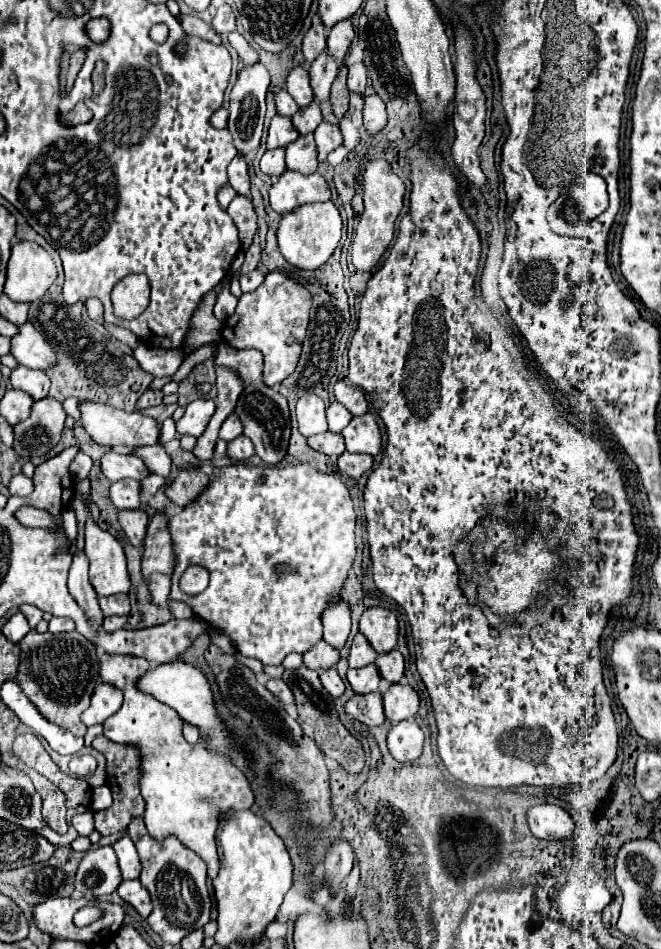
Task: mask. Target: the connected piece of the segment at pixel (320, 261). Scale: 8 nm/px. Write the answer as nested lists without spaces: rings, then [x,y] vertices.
[[[332,201],[302,205],[292,213],[284,215],[280,221],[280,227],[278,227],[280,251],[284,259],[298,269],[318,269],[330,259],[330,255],[338,247],[340,229],[342,229],[340,213]]]

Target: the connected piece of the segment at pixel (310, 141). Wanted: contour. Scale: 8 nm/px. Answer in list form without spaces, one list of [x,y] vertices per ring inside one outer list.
[[[312,135],[298,137],[294,143],[286,147],[286,167],[290,171],[298,171],[302,175],[310,175],[316,171],[316,143]]]

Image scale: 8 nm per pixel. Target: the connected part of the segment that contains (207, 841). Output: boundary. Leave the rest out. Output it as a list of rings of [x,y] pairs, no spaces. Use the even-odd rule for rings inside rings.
[[[100,655],[102,681],[116,685],[124,693],[122,707],[104,721],[104,735],[114,743],[132,745],[140,751],[140,793],[146,801],[144,823],[148,833],[156,841],[176,837],[184,847],[206,861],[208,877],[214,879],[220,867],[214,839],[218,823],[228,811],[250,809],[254,793],[244,775],[226,757],[210,755],[204,741],[196,745],[186,743],[182,735],[184,721],[174,709],[136,689],[138,677],[148,669],[150,663],[142,657]]]

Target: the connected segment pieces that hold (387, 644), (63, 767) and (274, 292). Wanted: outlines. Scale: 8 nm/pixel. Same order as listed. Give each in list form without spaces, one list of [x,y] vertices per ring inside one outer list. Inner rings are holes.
[[[370,607],[360,619],[360,633],[368,639],[372,649],[382,655],[396,649],[398,621],[392,611],[382,607]]]
[[[39,735],[39,739],[43,745],[43,747],[46,749],[46,751],[51,756],[52,760],[58,765],[60,770],[66,774],[69,774],[69,768],[68,764],[70,763],[70,756],[62,756],[59,753],[56,753],[49,745],[48,742]]]
[[[268,273],[256,291],[240,297],[234,315],[222,325],[222,339],[234,349],[258,349],[264,355],[264,383],[268,387],[282,383],[296,369],[310,307],[312,295],[306,287],[282,273]]]

